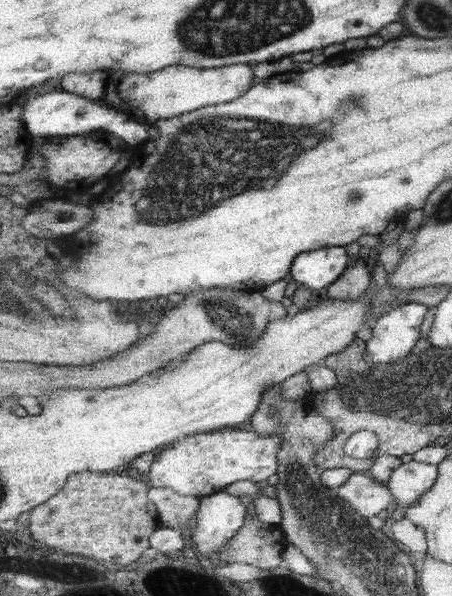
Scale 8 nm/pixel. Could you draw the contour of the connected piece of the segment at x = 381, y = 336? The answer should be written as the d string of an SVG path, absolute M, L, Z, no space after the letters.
M407 304L383 315L372 327L372 337L367 341L367 362L390 364L408 357L420 341L420 327L428 308Z

